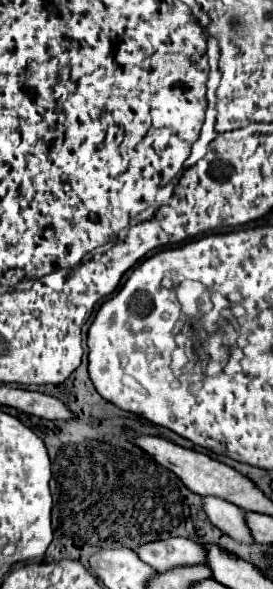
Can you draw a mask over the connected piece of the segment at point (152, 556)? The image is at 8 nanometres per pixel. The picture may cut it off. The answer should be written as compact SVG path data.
M170 537L164 541L140 545L136 553L144 563L152 565L160 573L184 565L206 565L204 547L182 537Z

